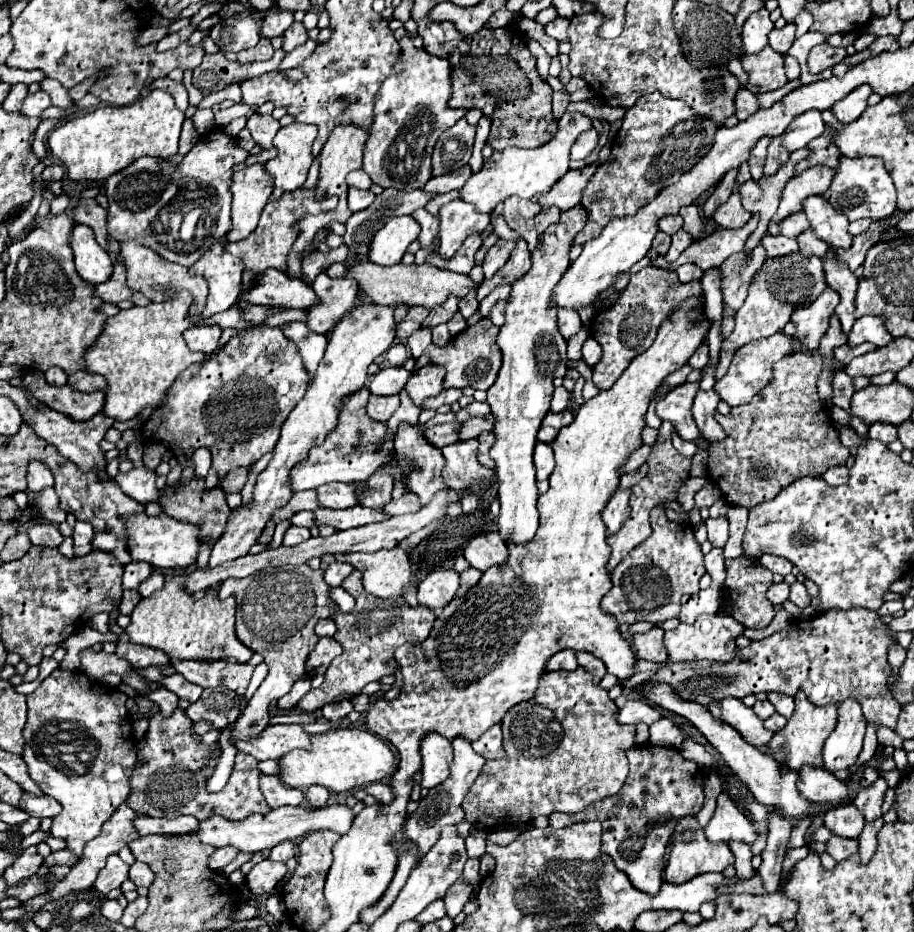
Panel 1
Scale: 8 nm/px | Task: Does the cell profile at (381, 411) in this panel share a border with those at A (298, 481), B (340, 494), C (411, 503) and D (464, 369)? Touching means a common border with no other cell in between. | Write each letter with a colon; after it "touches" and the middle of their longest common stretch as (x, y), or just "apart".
A: touches (369, 415)
B: apart
C: apart
D: apart

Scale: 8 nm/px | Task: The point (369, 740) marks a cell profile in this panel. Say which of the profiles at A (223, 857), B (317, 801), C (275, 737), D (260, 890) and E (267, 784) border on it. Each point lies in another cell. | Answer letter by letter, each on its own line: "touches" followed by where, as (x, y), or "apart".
A: apart
B: touches (318, 785)
C: touches (297, 748)
D: apart
E: touches (289, 785)

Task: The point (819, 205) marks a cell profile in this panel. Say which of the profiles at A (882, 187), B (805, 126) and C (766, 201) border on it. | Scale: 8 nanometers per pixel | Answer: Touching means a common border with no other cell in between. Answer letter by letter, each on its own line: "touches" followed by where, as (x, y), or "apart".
A: touches (834, 208)
B: apart
C: apart

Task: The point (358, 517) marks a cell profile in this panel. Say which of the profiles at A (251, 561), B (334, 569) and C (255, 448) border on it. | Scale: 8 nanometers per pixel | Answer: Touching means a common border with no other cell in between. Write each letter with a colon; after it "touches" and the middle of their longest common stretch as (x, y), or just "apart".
A: touches (363, 524)
B: apart
C: apart

